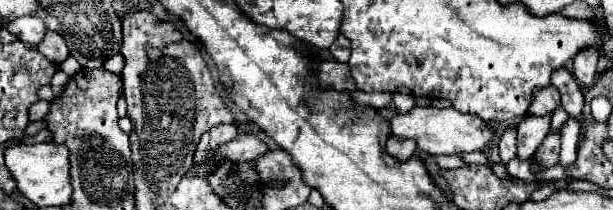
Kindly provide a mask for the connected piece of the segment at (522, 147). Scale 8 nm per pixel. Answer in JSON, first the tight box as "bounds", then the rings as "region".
{"bounds":[518,115,550,161],"region":[[[530,115],[518,125],[518,159],[526,161],[540,147],[544,137],[550,131],[550,117],[534,117]]]}

